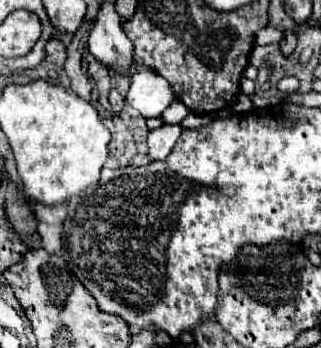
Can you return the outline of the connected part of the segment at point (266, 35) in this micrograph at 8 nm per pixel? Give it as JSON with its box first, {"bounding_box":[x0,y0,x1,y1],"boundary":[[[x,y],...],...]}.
{"bounding_box":[254,28,283,46],"boundary":[[[262,28],[256,32],[254,43],[256,46],[265,46],[283,39],[283,32],[274,28]]]}

